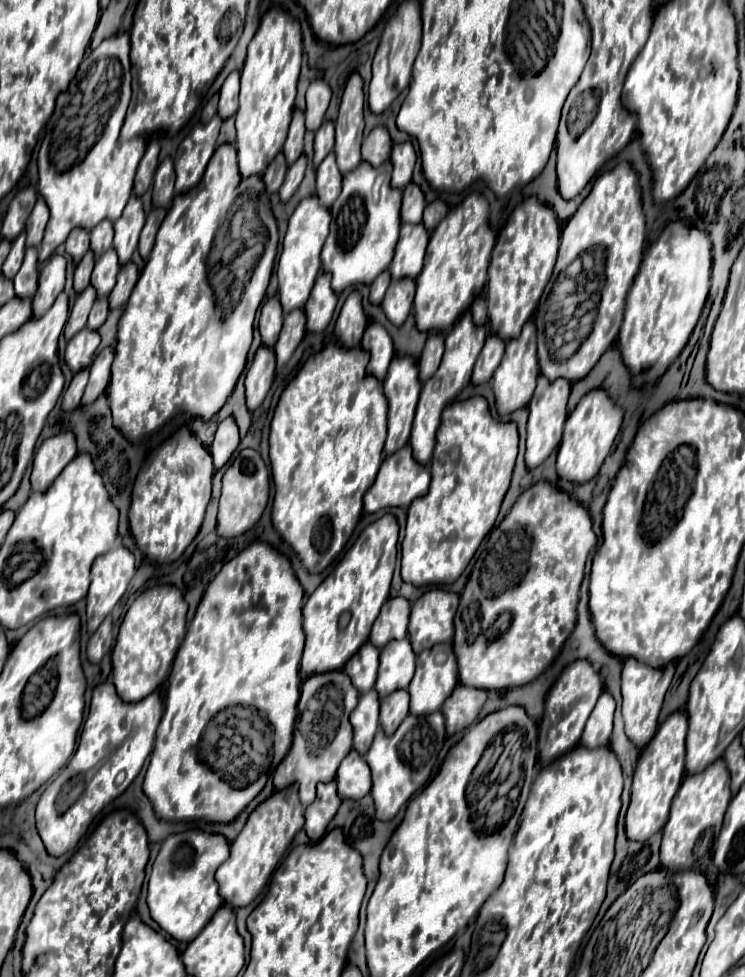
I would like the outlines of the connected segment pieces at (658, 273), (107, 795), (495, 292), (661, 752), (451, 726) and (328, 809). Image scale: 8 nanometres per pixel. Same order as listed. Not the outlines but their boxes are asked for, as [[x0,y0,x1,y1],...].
[[619,221,711,387],[35,681,163,857],[487,195,561,341],[625,711,687,841],[441,685,487,735],[305,781,341,841]]

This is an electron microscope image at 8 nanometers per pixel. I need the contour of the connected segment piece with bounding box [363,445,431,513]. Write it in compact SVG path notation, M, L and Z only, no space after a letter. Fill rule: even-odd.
M405 445L405 449L399 449L397 453L391 453L389 457L383 459L375 483L367 489L363 497L363 507L367 513L375 513L377 509L383 509L383 507L409 507L415 497L421 497L427 493L429 483L431 483L429 467L417 463L411 455L411 447Z

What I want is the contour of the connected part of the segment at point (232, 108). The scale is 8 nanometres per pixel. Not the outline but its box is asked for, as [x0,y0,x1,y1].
[219,71,239,119]

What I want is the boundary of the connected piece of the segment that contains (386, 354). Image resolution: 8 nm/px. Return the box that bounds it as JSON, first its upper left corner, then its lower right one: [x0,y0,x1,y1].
[361,321,395,379]

